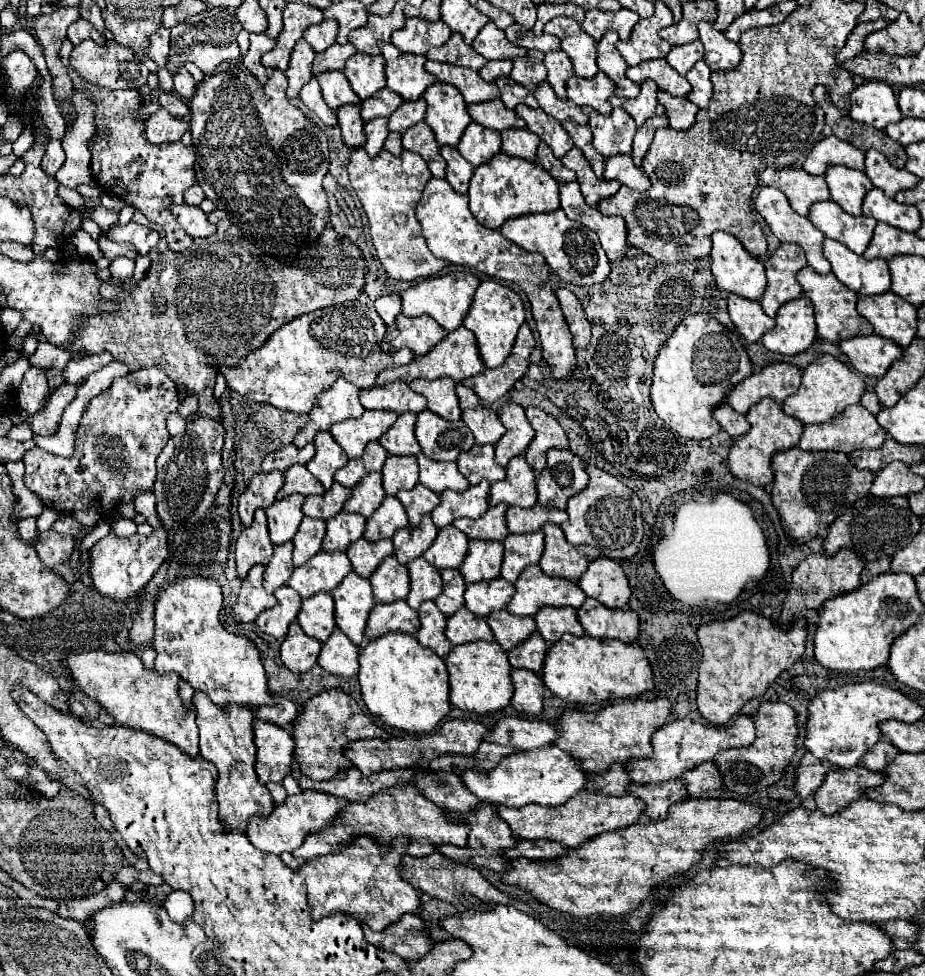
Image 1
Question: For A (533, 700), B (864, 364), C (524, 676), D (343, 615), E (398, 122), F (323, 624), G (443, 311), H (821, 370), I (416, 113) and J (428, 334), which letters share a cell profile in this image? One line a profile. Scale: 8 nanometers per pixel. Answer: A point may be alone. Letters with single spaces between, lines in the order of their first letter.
A C
B
D
E I
F
G
H
J

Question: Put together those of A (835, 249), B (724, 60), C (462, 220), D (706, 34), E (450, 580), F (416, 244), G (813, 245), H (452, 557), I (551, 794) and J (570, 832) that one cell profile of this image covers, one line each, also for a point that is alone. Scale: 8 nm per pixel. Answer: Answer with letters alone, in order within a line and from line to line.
A
B D
C
E
F
G
H
I
J

